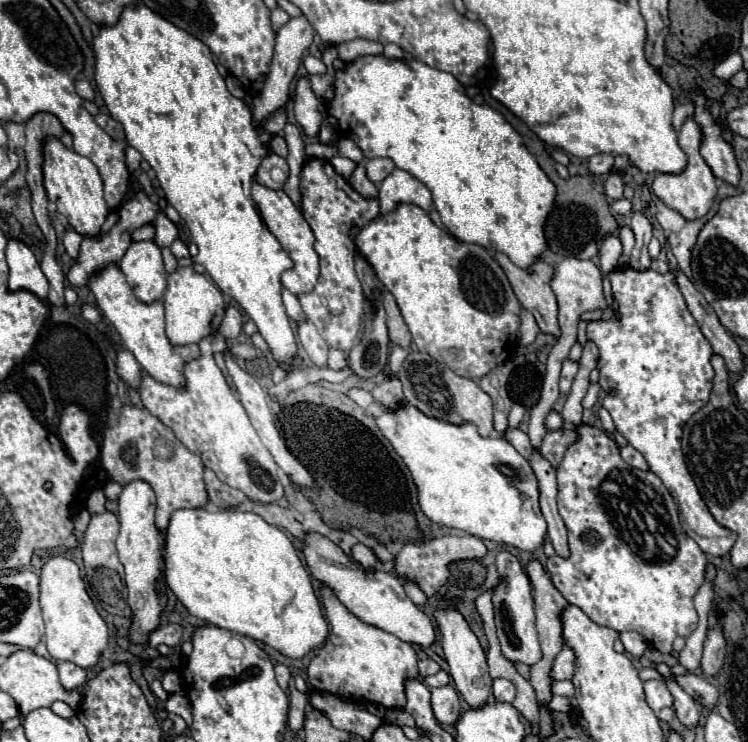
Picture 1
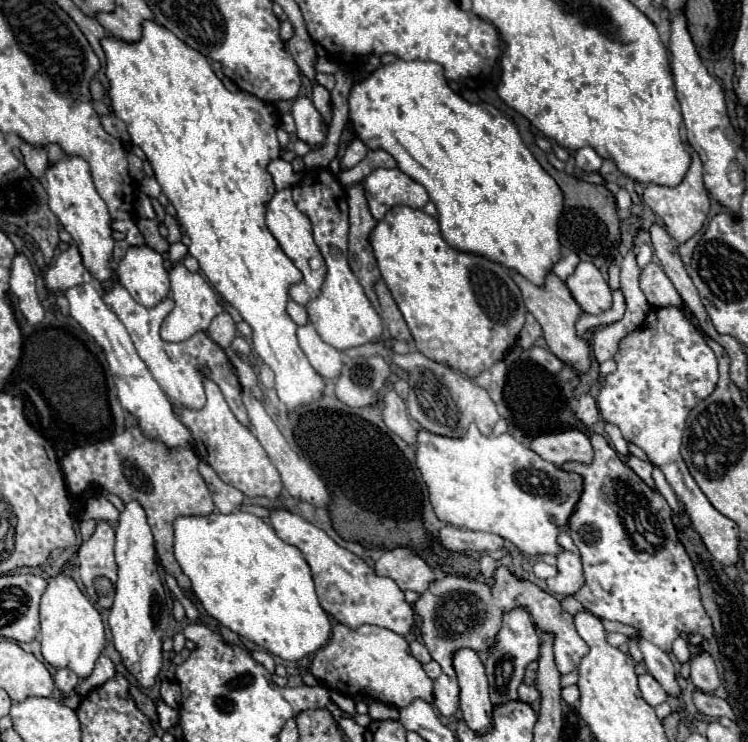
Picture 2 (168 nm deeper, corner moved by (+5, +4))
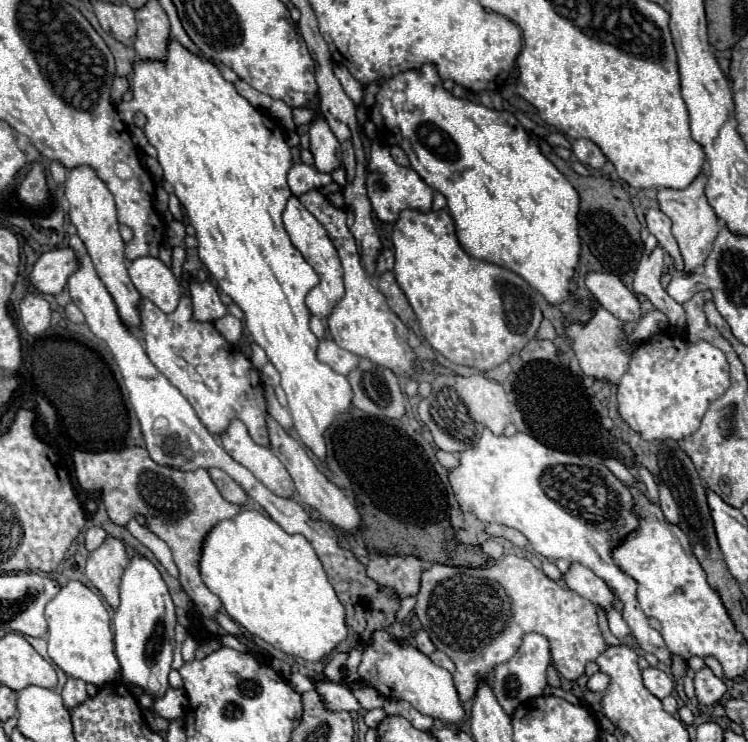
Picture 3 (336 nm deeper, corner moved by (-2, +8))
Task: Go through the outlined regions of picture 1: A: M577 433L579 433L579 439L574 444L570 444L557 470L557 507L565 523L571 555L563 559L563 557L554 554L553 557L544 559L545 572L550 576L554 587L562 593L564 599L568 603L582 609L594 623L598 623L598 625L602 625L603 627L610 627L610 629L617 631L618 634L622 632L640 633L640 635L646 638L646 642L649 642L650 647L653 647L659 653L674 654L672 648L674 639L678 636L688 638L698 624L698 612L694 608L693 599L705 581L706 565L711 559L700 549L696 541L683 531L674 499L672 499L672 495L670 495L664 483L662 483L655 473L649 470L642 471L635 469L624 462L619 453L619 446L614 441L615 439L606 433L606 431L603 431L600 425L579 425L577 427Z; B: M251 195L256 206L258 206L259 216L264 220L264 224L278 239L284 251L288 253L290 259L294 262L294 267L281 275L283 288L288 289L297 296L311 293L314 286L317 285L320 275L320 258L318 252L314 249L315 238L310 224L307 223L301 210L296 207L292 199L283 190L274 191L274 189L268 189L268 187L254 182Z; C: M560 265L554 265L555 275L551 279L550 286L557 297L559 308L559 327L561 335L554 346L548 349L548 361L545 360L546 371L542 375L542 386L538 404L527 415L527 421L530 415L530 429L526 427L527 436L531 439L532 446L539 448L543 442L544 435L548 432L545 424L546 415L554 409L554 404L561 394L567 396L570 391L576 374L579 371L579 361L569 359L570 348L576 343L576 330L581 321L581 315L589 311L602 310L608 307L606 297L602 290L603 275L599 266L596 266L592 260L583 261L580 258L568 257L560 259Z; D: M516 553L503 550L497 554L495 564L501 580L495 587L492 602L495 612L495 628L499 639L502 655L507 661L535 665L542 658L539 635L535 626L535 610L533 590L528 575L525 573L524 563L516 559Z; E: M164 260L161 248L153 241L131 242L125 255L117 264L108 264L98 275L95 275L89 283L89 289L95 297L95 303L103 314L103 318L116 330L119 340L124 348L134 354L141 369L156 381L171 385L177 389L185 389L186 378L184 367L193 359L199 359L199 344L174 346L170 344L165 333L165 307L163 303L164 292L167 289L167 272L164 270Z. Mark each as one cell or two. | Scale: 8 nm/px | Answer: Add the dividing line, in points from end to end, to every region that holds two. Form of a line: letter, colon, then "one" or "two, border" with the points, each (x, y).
A: one
B: one
C: two, border (568, 358), (560, 365), (558, 390), (561, 393)
D: one
E: two, border (117, 264), (131, 291), (139, 300), (151, 303), (161, 299)

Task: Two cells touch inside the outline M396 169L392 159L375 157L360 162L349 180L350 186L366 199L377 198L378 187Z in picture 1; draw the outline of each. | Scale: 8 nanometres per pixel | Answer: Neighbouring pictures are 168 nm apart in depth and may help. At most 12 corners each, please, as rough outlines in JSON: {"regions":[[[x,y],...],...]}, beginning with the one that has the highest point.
{"regions":[[[389,158],[364,159],[366,177],[378,187],[396,169]],[[360,162],[349,180],[350,186],[366,199],[377,198],[378,186]]]}

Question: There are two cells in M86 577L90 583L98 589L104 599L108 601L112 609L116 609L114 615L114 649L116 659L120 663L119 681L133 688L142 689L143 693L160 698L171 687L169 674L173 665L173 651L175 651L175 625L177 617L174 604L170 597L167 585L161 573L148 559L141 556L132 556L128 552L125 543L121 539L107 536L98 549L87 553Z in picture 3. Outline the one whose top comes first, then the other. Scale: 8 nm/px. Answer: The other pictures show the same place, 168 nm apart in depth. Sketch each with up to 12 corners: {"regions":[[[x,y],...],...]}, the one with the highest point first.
{"regions":[[[107,536],[87,553],[86,577],[112,609],[131,561],[125,543]],[[148,559],[119,587],[119,681],[160,698],[171,687],[177,617]]]}

